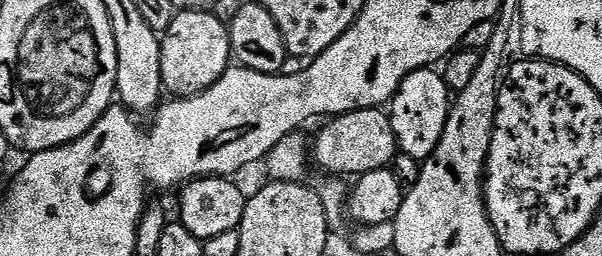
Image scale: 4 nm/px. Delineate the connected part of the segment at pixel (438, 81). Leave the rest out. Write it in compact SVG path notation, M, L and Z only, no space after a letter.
M433 67L421 68L405 76L388 105L388 115L400 152L419 162L424 162L436 150L450 117L452 93L445 75L441 71L434 71L438 70Z

